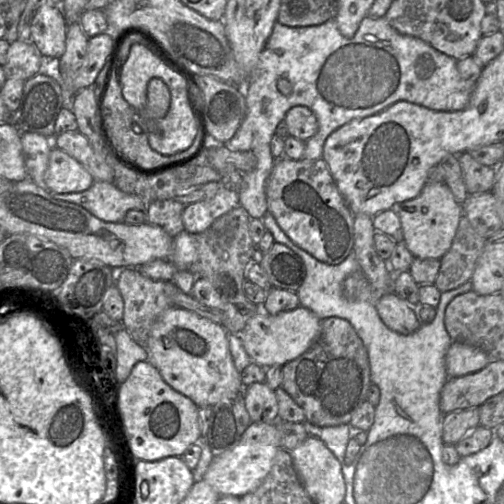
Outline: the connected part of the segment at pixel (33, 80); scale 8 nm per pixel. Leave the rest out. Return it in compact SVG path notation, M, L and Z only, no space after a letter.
M38 73L25 80L19 107L11 112L6 122L13 126L20 134L36 133L47 138L55 137L55 122L60 110L65 107L61 81Z

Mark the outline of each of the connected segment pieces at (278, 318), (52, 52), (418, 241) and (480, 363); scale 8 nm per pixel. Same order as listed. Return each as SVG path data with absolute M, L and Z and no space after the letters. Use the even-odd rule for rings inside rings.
M263 305L259 307L258 313L245 325L242 331L236 334L243 343L244 349L253 362L263 366L265 369L272 365L283 366L298 358L306 352L317 340L321 331L321 320L309 309L298 306L294 310L280 312L276 315L267 313Z
M43 6L32 19L31 42L40 55L60 59L66 48L67 29L60 6Z
M428 181L423 189L421 190L420 194L410 200L404 201L397 205L396 209L390 209L390 210L395 210L396 213L398 214L398 217L400 219L401 223L401 228L402 228L402 233L403 233L403 243L406 246L406 248L410 251L410 253L414 256L414 258L420 258L420 259L440 259L444 254L450 249L453 239L455 237L459 222L461 217L463 216L463 208L462 205L456 202L451 190L445 183L439 183L439 182L431 182Z
M452 342L445 356L448 378L475 373L490 362L491 359L486 352L460 342Z

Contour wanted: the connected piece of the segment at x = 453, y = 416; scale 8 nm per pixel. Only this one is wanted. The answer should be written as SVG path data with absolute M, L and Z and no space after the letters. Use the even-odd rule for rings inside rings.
M479 407L456 410L443 414L442 440L444 444L455 445L479 425Z

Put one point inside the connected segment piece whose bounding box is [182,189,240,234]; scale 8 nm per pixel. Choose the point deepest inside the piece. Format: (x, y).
(197, 217)

